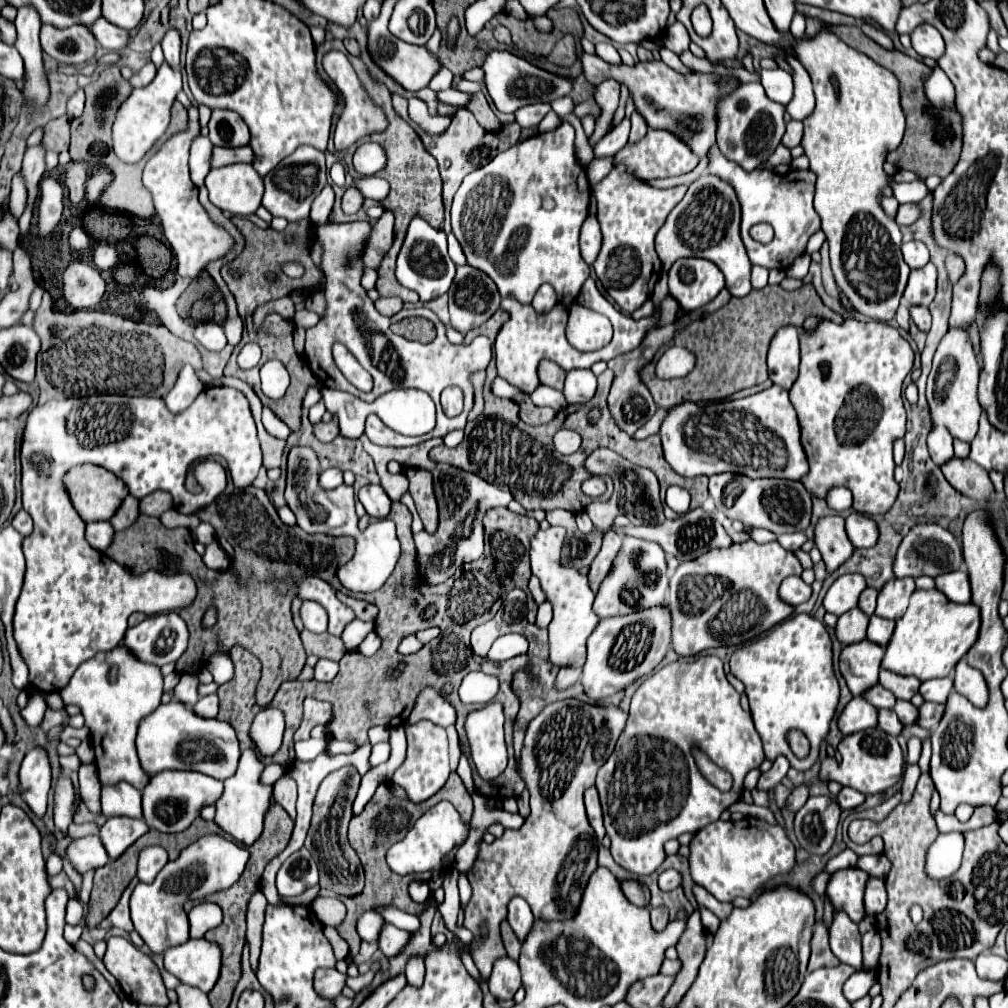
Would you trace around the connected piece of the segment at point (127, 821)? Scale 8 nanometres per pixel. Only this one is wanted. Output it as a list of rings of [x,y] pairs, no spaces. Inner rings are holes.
[[[111,817],[105,821],[105,825],[99,831],[101,843],[109,853],[109,859],[117,859],[125,853],[127,847],[131,847],[141,835],[149,831],[147,823],[143,819],[131,819],[131,817]]]

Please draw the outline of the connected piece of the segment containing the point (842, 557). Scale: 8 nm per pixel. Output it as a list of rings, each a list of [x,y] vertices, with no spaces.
[[[839,515],[821,517],[815,525],[815,547],[821,551],[827,573],[833,573],[841,563],[845,563],[851,553],[853,545],[845,533],[845,521]]]

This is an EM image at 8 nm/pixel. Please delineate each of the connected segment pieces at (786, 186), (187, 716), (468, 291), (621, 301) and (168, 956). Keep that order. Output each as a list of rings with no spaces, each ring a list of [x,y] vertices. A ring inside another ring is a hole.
[[[715,145],[707,151],[707,159],[709,159],[707,173],[717,175],[725,183],[729,183],[741,203],[741,239],[745,243],[751,263],[769,269],[777,269],[777,267],[787,269],[795,257],[805,253],[809,237],[821,227],[819,215],[813,209],[815,175],[811,171],[797,171],[797,169],[789,171],[787,175],[777,175],[769,169],[755,169],[747,173],[737,163],[725,159]],[[763,221],[775,229],[775,237],[767,245],[757,243],[749,235],[749,229]]]
[[[189,673],[181,675],[181,681],[173,689],[173,699],[177,701],[159,705],[153,711],[153,715],[141,719],[135,743],[137,743],[137,755],[141,759],[141,767],[147,771],[149,777],[165,769],[189,769],[225,781],[235,773],[239,763],[239,741],[235,737],[235,729],[225,721],[201,719],[193,715],[191,707],[199,699],[197,685],[199,679],[195,675]]]
[[[469,265],[457,267],[453,287],[449,289],[449,315],[451,327],[467,333],[473,327],[483,325],[501,303],[501,295],[495,283]]]
[[[619,169],[611,171],[601,183],[595,185],[593,197],[597,203],[603,245],[593,269],[607,295],[625,313],[633,313],[651,297],[661,273],[661,261],[655,253],[655,235],[665,223],[669,211],[683,199],[686,191],[687,185],[655,189]]]
[[[189,939],[165,951],[165,969],[181,983],[209,993],[221,971],[221,947],[207,939]]]

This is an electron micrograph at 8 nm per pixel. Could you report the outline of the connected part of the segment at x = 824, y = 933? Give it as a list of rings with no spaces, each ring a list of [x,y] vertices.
[[[823,919],[815,925],[815,933],[811,939],[811,959],[809,959],[809,967],[807,971],[815,971],[821,967],[835,967],[835,955],[829,949],[829,931],[823,923]]]

